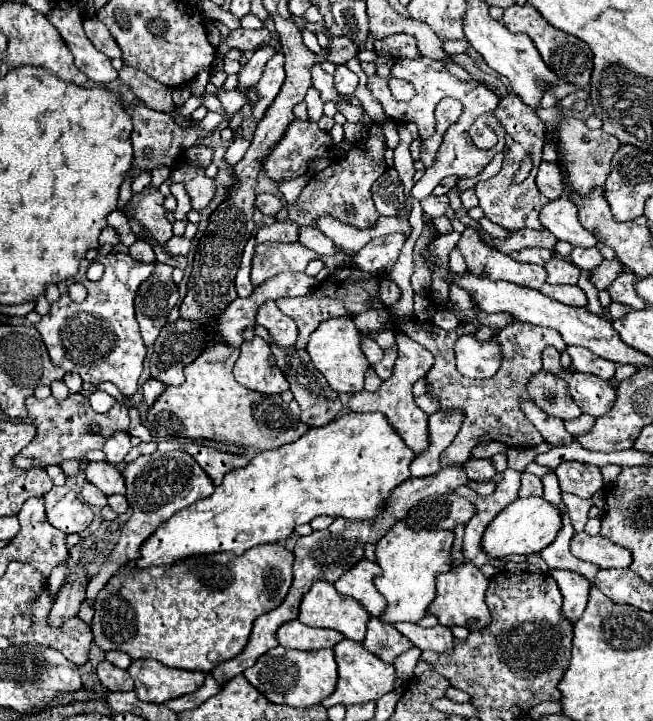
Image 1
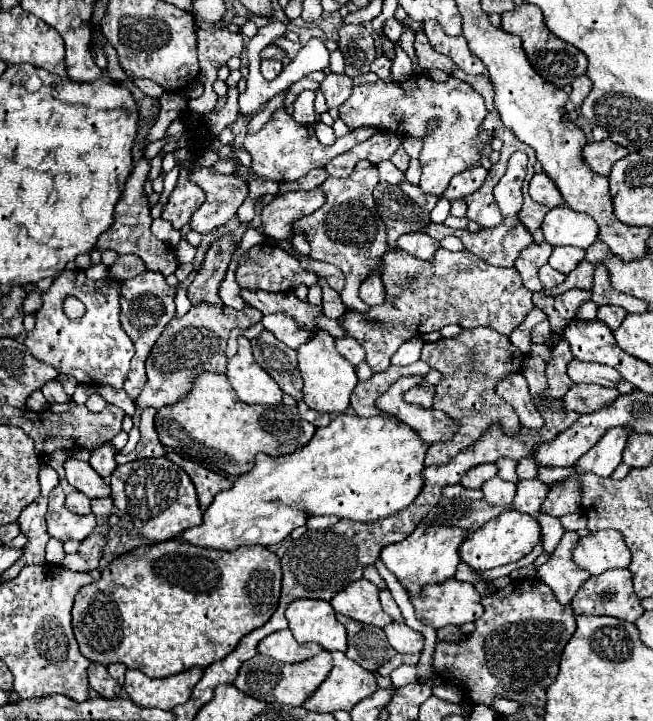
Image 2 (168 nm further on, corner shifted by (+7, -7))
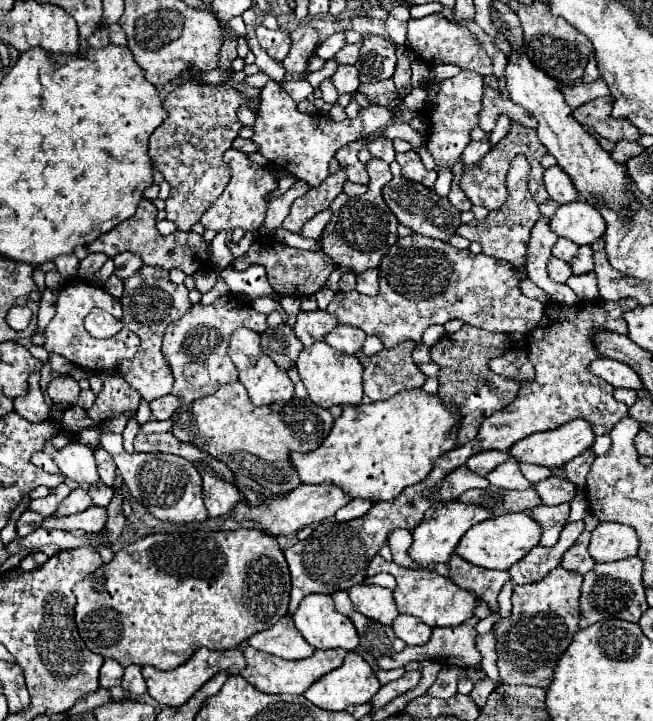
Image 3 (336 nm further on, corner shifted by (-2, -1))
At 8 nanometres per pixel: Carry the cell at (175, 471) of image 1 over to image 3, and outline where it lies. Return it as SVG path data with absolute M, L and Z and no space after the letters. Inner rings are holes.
M102 431L102 447L112 455L118 471L124 477L124 485L156 519L170 523L192 523L204 521L208 517L202 503L202 477L196 467L176 455L150 455L150 453L126 453L122 447L122 435L112 431Z

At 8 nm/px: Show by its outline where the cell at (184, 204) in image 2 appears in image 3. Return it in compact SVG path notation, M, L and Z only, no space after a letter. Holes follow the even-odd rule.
M190 69L190 77L186 81L180 81L164 99L164 109L168 111L168 119L150 135L150 157L154 161L154 167L164 175L164 179L170 183L172 191L166 199L166 219L176 223L178 231L190 231L194 223L200 221L202 213L222 195L230 181L230 167L222 161L222 155L226 149L230 149L230 143L238 137L238 131L242 129L242 123L236 115L236 111L242 105L250 105L254 113L258 113L258 101L242 95L234 87L226 85L208 85L202 83L196 75L198 69Z

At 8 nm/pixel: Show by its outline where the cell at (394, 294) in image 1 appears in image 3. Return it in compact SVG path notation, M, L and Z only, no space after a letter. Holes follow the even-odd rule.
M368 269L366 273L356 275L356 291L364 295L376 295L378 293L378 269Z

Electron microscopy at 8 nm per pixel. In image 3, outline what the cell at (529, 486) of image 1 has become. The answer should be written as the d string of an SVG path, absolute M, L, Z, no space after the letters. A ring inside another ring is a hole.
M548 477L540 483L536 483L534 487L546 505L568 503L576 495L576 485L566 479L558 479L558 477Z

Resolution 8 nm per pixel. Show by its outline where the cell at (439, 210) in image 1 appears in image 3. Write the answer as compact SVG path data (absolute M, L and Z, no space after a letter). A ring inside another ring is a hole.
M414 149L406 151L406 153L396 153L396 161L402 167L402 177L406 177L410 181L416 181L416 183L422 183L426 187L434 187L434 181L438 177L438 173L426 169L420 155Z

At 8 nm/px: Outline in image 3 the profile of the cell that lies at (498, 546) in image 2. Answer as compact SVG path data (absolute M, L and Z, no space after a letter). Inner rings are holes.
M510 513L502 517L492 517L484 523L474 525L474 529L468 529L466 537L458 543L456 553L470 561L472 565L484 567L484 569L510 569L516 561L520 561L532 547L536 547L540 541L540 527L534 523L534 519L528 517L528 513Z

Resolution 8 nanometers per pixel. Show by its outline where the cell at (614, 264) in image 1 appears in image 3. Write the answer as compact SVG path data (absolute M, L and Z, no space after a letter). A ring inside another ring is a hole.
M580 245L574 261L570 261L570 267L572 267L572 273L574 275L590 273L594 269L594 263L592 263L592 247L590 245Z

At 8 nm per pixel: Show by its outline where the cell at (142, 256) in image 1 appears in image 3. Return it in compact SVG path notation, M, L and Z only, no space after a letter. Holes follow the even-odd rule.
M120 253L112 261L116 265L114 275L120 277L120 279L126 279L126 277L134 275L142 267L142 259L138 255L134 255L134 253Z

